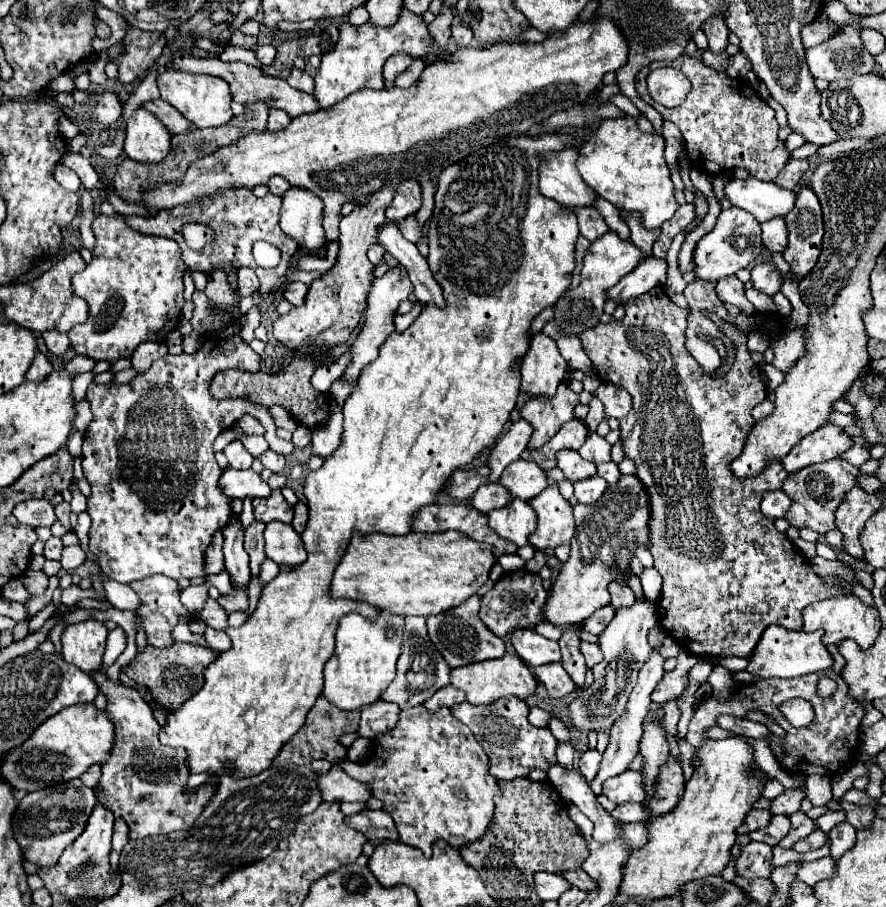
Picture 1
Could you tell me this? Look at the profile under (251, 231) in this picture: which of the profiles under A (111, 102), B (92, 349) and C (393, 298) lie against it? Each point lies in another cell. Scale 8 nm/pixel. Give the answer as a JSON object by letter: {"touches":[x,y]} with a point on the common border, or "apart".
{"A":"apart","B":{"touches":[161,236]},"C":"apart"}

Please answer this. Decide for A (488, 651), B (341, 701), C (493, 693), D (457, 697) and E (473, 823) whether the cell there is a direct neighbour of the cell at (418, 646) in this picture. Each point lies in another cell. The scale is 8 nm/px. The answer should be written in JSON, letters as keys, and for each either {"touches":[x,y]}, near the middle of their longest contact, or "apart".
{"A":{"touches":[434,645]},"B":{"touches":[397,659]},"C":{"touches":[450,676]},"D":{"touches":[435,692]},"E":{"touches":[411,707]}}

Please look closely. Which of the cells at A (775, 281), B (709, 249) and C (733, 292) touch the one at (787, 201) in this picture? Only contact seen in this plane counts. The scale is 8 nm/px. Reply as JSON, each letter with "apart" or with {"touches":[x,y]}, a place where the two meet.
{"A":"apart","B":{"touches":[747,212]},"C":"apart"}

